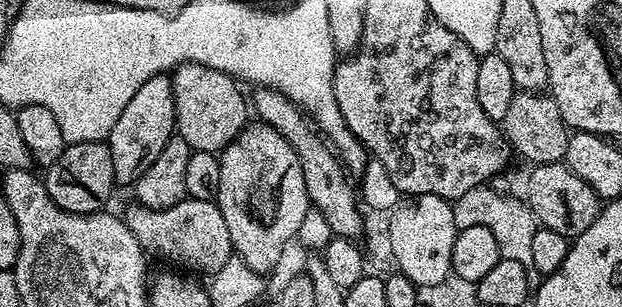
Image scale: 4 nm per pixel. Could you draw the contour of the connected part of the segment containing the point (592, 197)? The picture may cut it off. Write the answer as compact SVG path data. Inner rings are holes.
M563 162L539 164L532 171L523 196L538 225L568 238L581 236L583 230L587 230L587 226L591 226L591 222L595 222L595 218L600 214L603 207L601 197Z

